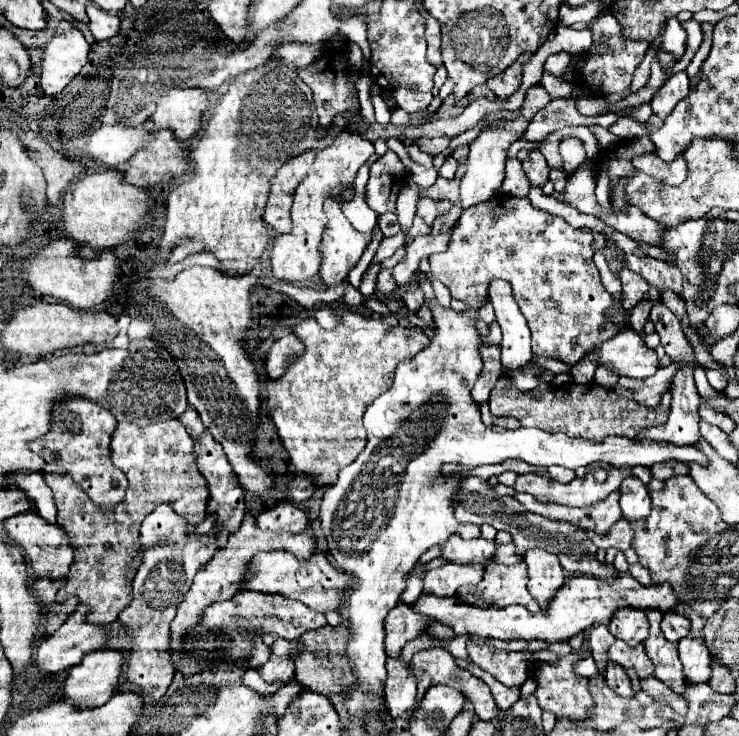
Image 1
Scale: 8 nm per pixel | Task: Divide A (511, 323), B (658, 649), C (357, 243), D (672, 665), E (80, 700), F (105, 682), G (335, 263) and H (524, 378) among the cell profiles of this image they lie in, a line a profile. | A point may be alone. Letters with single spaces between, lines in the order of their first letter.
A
B D
C G
E F
H

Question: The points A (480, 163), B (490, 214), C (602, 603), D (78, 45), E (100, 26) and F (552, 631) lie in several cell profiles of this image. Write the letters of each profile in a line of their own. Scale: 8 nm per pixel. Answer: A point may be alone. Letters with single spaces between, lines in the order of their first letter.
A
B
C F
D
E

